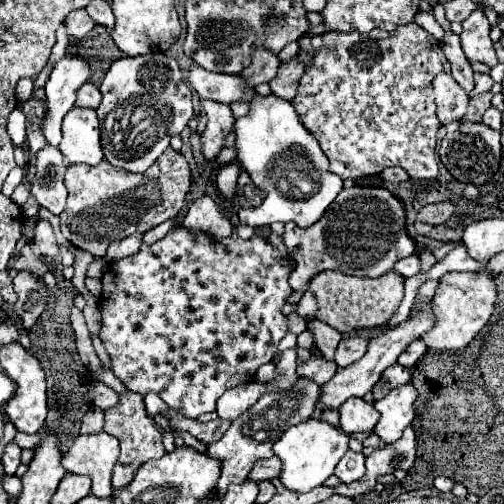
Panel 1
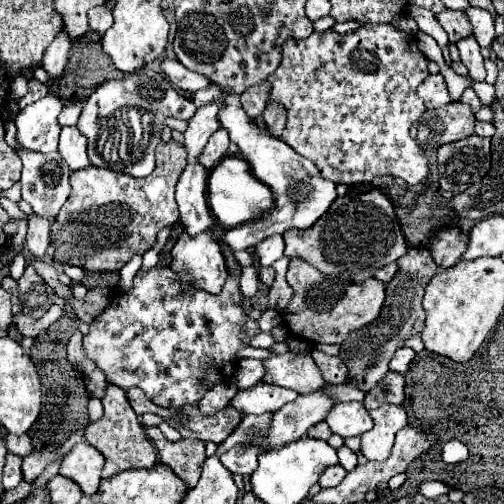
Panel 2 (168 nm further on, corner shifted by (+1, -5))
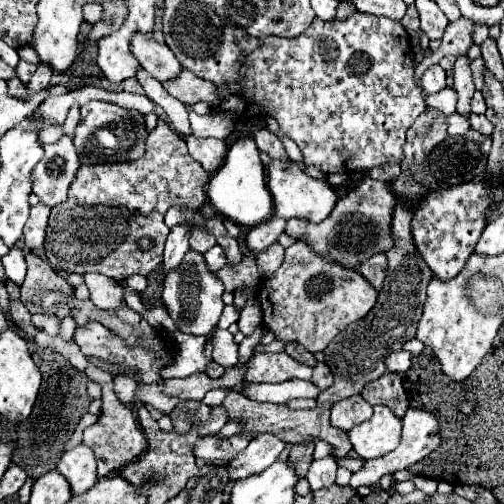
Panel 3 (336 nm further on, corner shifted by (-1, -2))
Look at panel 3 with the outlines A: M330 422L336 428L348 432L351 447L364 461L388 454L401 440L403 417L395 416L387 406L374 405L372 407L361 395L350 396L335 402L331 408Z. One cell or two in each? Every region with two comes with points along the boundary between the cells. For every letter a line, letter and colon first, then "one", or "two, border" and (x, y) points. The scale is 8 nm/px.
A: two, border (373, 407), (372, 415), (365, 421), (352, 427), (348, 432)

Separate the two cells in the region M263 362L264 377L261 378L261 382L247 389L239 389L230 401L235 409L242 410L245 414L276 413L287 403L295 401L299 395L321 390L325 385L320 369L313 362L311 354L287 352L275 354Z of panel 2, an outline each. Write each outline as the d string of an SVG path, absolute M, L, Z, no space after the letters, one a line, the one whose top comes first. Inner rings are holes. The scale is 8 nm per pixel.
M287 352L275 354L263 362L264 377L261 383L267 386L283 387L303 395L321 390L325 385L311 354Z
M260 382L253 387L239 389L230 404L245 414L276 413L297 397L299 393L296 391Z

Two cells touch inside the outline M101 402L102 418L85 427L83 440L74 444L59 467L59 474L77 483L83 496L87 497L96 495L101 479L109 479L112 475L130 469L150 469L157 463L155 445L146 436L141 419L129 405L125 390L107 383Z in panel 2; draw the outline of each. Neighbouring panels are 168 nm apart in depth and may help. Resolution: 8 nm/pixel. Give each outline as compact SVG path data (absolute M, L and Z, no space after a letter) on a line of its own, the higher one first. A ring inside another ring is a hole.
M107 383L101 402L103 405L102 418L90 422L83 434L83 440L103 455L105 463L101 479L109 479L112 475L130 469L150 469L154 466L157 463L155 445L146 436L146 429L140 422L141 419L129 405L125 390L113 383Z
M86 440L74 444L59 467L59 474L77 483L83 496L96 495L101 482L103 455Z

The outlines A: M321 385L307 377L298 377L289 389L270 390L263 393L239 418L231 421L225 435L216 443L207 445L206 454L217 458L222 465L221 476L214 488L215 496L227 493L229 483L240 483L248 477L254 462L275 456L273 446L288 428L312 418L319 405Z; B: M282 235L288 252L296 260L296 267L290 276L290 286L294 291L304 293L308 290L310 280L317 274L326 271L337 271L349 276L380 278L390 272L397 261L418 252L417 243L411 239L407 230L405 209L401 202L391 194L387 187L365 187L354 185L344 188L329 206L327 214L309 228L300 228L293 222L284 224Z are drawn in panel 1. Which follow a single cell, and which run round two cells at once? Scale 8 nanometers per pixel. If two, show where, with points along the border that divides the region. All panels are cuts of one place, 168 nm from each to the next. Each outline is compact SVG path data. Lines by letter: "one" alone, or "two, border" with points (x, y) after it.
A: one
B: one

